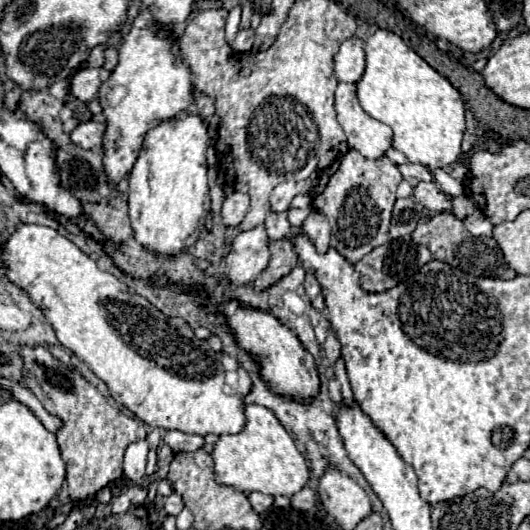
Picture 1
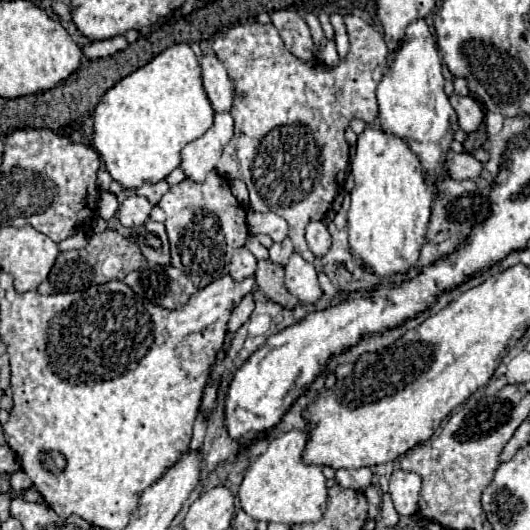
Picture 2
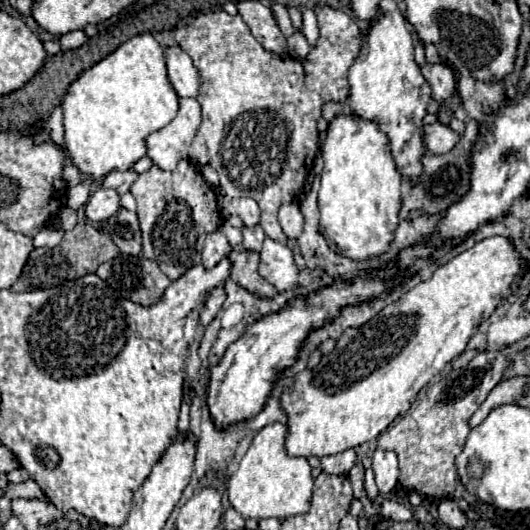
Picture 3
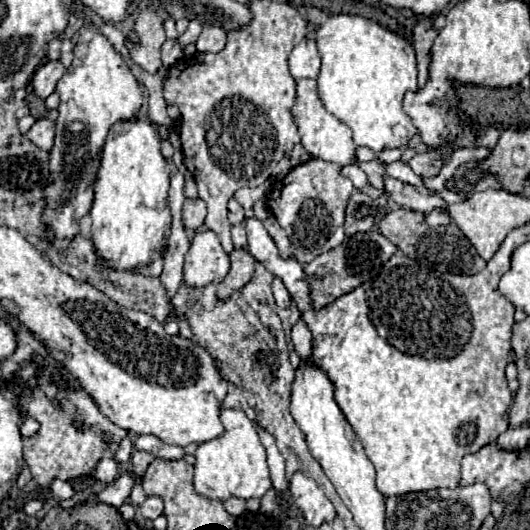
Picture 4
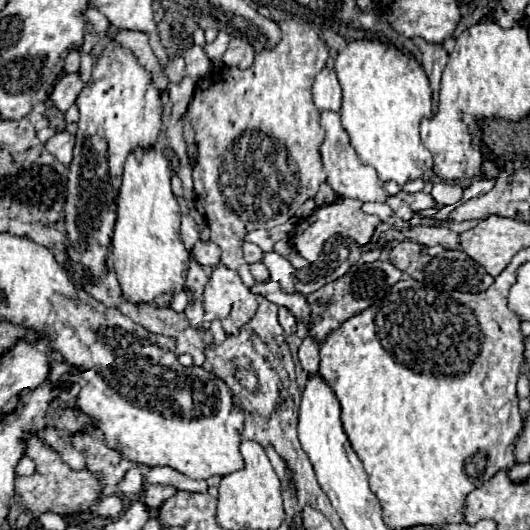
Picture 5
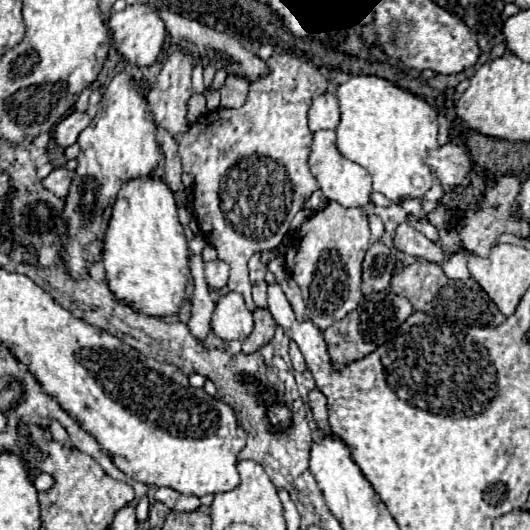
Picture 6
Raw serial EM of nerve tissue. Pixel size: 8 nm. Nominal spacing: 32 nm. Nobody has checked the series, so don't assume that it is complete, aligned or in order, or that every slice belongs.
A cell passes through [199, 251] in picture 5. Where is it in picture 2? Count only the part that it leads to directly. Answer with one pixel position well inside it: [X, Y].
[318, 238]

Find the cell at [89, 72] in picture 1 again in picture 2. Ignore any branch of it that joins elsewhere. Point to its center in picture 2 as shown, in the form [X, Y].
[470, 117]

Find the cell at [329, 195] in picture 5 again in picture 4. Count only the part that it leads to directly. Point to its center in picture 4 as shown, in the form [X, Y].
[299, 156]

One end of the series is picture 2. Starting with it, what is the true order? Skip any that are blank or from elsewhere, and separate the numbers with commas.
2, 3, 1, 6, 4, 5

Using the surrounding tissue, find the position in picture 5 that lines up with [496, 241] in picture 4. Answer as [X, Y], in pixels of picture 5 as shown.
[503, 262]

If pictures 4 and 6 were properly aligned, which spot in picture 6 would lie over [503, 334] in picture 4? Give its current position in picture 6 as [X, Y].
[529, 391]

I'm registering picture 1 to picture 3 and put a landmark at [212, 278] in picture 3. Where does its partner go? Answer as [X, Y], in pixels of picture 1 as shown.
[315, 262]

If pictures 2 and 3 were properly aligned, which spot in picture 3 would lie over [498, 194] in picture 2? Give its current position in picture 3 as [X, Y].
[472, 167]

